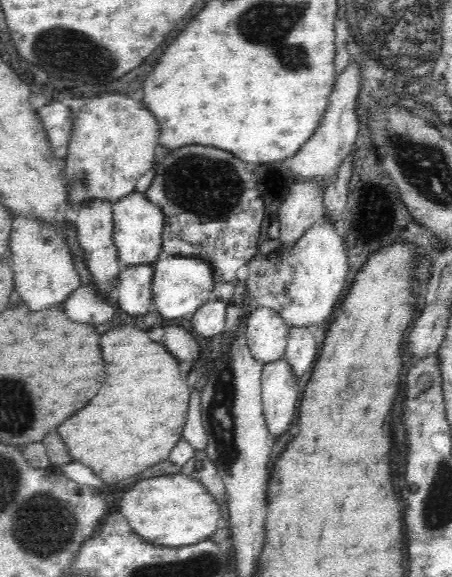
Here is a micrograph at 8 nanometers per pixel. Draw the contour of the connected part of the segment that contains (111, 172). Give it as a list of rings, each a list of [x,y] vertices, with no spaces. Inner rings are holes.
[[[122,95],[94,99],[73,124],[66,157],[61,167],[68,207],[82,209],[92,203],[114,205],[136,192],[138,179],[150,169],[158,147],[158,123],[138,101]]]

